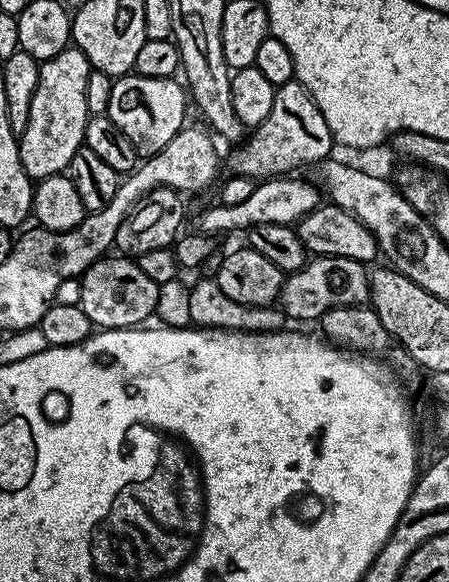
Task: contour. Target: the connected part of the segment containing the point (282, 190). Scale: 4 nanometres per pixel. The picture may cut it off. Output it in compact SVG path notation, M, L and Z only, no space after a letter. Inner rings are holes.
M274 177L257 183L255 193L250 193L239 205L223 205L218 202L201 215L200 230L210 237L225 235L228 231L248 232L255 225L296 225L307 213L322 202L323 195L316 182L297 177Z

